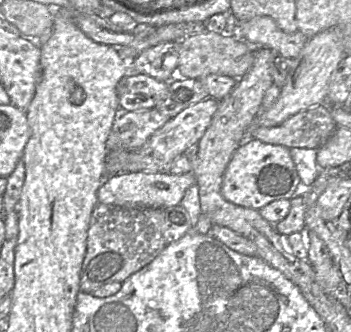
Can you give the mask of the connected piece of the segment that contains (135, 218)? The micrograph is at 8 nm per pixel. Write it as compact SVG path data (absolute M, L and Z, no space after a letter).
M97 203L91 215L87 249L80 276L80 291L91 293L111 282L123 283L152 262L166 247L161 208L118 207Z

